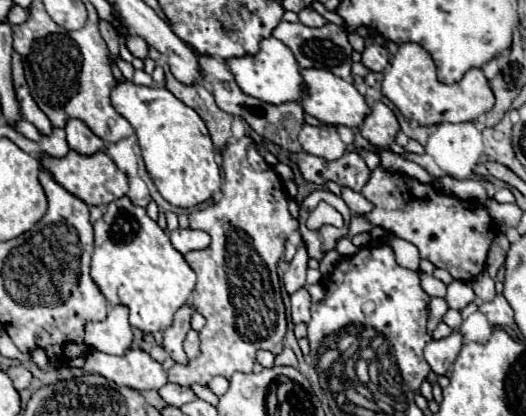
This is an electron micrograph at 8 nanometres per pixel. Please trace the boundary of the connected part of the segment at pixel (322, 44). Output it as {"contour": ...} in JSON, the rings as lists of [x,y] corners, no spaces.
{"contour":[[[280,21],[274,31],[272,37],[276,37],[278,41],[282,41],[286,47],[290,47],[290,51],[294,53],[296,61],[300,67],[316,67],[316,69],[326,69],[346,81],[352,81],[352,47],[348,43],[348,33],[342,27],[336,27],[334,23],[326,23],[324,27],[312,29],[306,27],[302,23],[288,23],[288,21]]]}

